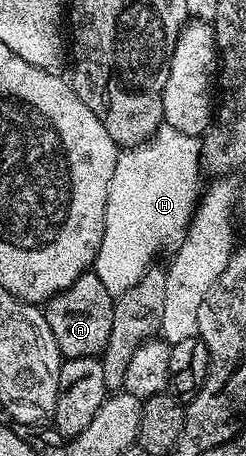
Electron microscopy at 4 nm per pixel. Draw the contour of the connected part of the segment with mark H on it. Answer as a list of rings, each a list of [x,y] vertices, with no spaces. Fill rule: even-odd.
[[[163,124],[151,139],[135,147],[120,150],[113,180],[109,185],[109,197],[106,198],[105,229],[102,231],[101,245],[93,264],[95,275],[99,276],[111,295],[118,297],[126,289],[131,289],[154,264],[154,258],[159,252],[169,247],[176,248],[186,238],[187,227],[201,197],[201,143],[198,136],[181,133],[173,126]]]

